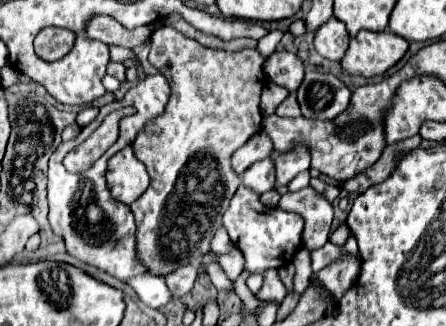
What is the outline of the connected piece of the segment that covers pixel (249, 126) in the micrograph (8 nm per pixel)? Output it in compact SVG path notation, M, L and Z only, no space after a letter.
M162 26L150 36L148 62L158 68L172 86L170 100L160 116L146 124L134 144L134 154L150 174L148 190L130 206L138 226L138 256L148 266L150 274L166 276L184 264L198 264L208 252L216 230L222 226L222 216L240 186L240 176L230 168L230 156L256 132L262 130L260 92L264 88L264 60L258 50L224 52L210 50L196 40L186 38L170 26Z

